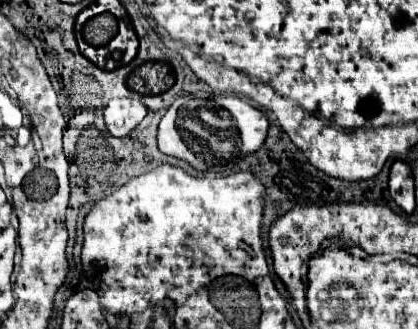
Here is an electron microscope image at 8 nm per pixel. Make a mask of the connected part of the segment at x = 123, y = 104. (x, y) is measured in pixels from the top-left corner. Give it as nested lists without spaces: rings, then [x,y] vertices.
[[[115,98],[107,102],[103,114],[105,114],[105,124],[109,132],[121,138],[121,136],[127,136],[145,118],[147,106],[141,100]]]

